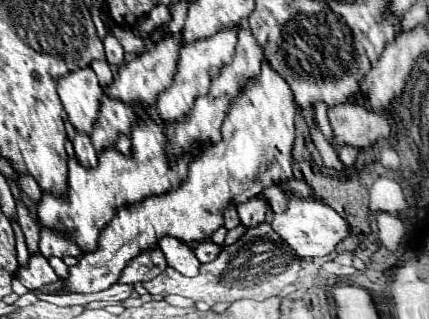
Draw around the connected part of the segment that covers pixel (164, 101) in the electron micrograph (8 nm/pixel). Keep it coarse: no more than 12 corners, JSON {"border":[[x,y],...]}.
{"border":[[239,25],[181,49],[173,85],[151,115],[183,121],[213,75],[231,63]]}

